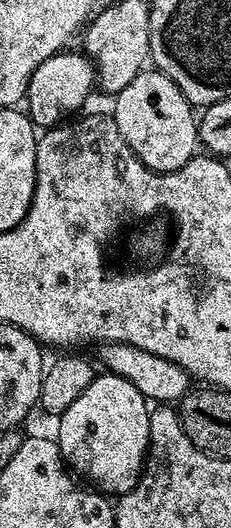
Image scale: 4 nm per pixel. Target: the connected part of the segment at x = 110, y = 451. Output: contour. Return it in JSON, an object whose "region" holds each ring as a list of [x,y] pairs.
{"region":[[[97,375],[58,418],[60,429],[54,433],[54,439],[60,446],[64,463],[73,473],[89,476],[101,493],[129,492],[144,471],[150,438],[149,411],[149,401],[144,399],[138,386],[126,382],[126,378]]]}

